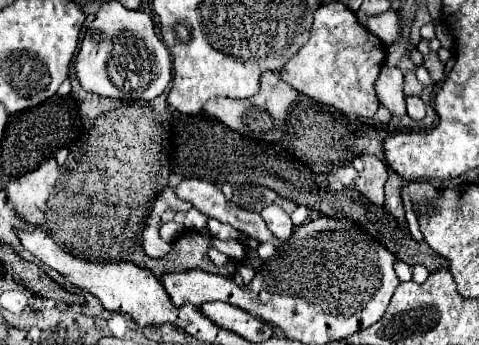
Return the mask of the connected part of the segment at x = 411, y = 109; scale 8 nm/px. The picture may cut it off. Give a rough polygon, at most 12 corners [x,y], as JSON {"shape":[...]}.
{"shape":[[418,95],[406,97],[408,115],[422,119],[426,105]]}

